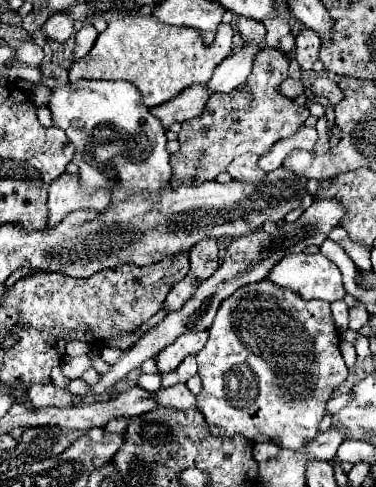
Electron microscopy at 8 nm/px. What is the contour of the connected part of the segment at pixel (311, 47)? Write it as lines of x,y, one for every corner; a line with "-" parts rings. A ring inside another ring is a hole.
303,29
297,35
297,49
295,49
295,59
299,61
301,69
311,69
313,63
319,59
319,49
321,49
321,39
313,29

